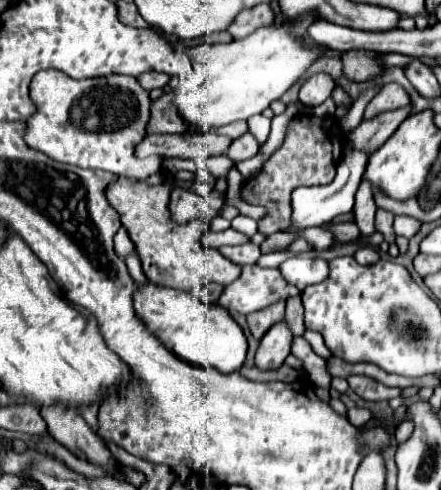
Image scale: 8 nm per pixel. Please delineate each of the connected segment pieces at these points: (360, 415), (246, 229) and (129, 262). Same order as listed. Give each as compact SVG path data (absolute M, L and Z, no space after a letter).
M348 408L348 420L354 426L364 426L368 420L372 419L372 413L368 408Z
M242 215L236 216L232 220L232 228L238 230L238 232L242 232L242 234L248 234L248 236L254 236L258 232L257 221Z
M131 254L129 257L125 258L125 264L128 268L129 274L133 278L133 280L138 284L145 284L147 282L147 278L143 273L141 262L137 254Z

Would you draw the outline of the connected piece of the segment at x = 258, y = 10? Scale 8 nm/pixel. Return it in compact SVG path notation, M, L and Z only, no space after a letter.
M258 4L254 8L242 10L232 20L232 24L228 26L228 32L232 34L234 40L238 40L238 38L244 38L244 36L252 34L254 30L258 30L262 26L270 26L270 24L274 24L274 14L272 14L270 6L268 4Z

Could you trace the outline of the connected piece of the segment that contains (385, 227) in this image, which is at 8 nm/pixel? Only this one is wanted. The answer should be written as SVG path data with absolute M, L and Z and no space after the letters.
M378 208L375 215L375 226L377 231L381 232L384 240L389 244L395 242L396 235L393 231L394 215L384 209Z

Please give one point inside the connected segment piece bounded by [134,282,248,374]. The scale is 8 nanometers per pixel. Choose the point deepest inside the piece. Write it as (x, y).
(199, 333)

